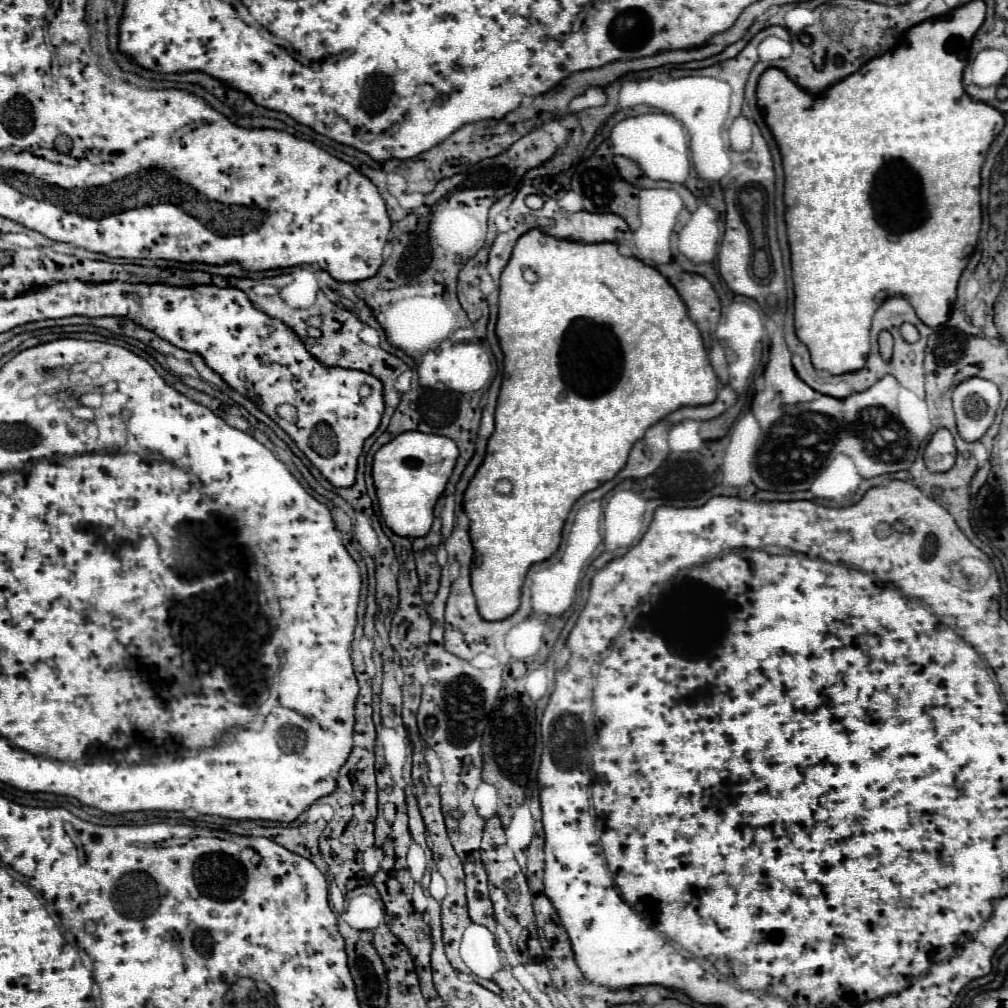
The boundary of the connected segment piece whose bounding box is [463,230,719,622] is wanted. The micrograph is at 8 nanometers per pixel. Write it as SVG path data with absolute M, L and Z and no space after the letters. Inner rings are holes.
M529 230L527 234L523 234L517 240L511 260L501 274L499 318L497 318L495 332L499 338L499 346L505 354L503 370L505 370L507 380L503 380L503 384L501 384L497 410L495 410L495 432L489 438L487 456L485 456L483 464L479 466L479 470L475 472L473 480L469 482L469 486L465 490L465 502L463 502L465 514L471 520L469 536L473 542L475 556L483 558L483 564L479 568L475 566L471 570L471 586L473 586L475 598L477 598L479 614L481 614L481 618L485 618L489 622L505 620L519 608L521 586L523 586L529 566L535 562L547 560L559 548L561 530L563 530L565 518L567 518L569 510L573 508L573 504L585 492L595 490L601 484L605 484L607 480L615 478L615 474L627 464L631 446L643 438L647 428L651 428L653 424L663 420L667 414L671 414L683 406L705 406L705 404L715 402L717 390L719 390L719 380L707 360L707 352L705 352L701 334L699 334L697 326L689 320L687 308L685 308L683 300L679 298L679 294L675 292L675 288L653 266L647 266L637 258L621 256L617 252L617 246L613 246L613 242L601 242L601 244L593 246L593 244L579 244L579 242L561 242L557 238L549 238L547 234L541 234L539 230Z

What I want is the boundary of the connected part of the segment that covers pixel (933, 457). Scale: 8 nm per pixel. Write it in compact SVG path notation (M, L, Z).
M941 428L933 434L925 448L925 464L931 472L947 472L953 468L957 458L953 436L947 428Z

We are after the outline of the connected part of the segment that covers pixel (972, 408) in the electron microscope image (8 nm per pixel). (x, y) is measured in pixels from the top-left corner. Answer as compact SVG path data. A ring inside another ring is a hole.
M967 378L953 390L957 430L963 440L979 440L995 420L999 388L985 378Z

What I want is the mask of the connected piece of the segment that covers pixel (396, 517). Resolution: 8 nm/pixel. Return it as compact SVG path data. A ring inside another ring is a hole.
M403 432L381 446L373 460L373 480L385 524L405 538L425 536L433 524L433 508L449 482L459 450L451 438L423 432Z

